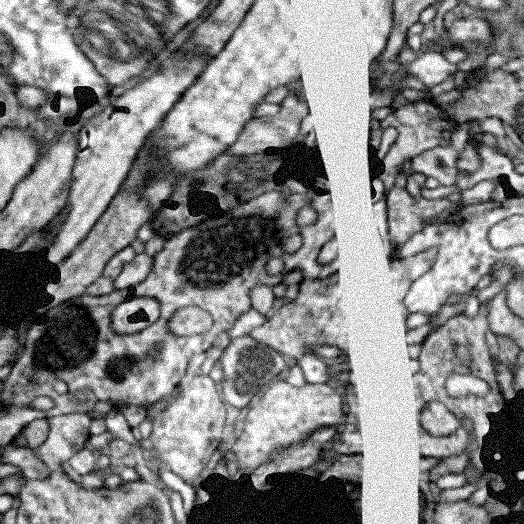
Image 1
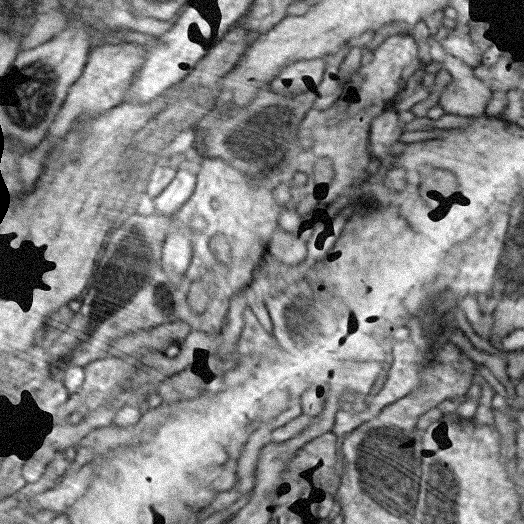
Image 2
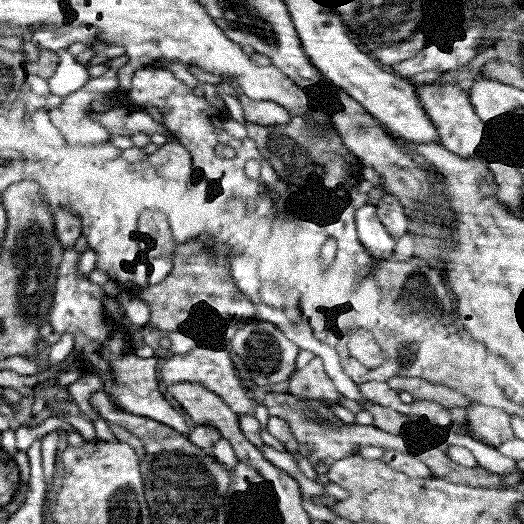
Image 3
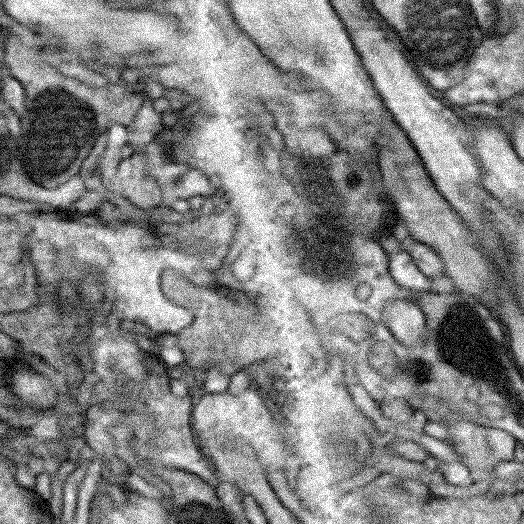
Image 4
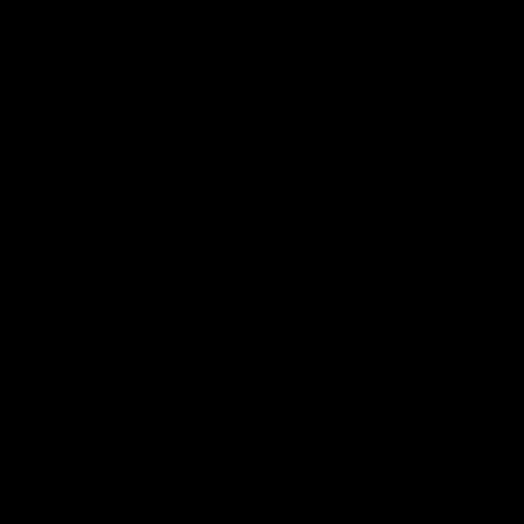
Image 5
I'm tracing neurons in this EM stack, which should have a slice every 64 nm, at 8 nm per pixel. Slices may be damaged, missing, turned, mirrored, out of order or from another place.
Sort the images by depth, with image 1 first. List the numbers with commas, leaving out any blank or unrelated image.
1, 4, 3, 2

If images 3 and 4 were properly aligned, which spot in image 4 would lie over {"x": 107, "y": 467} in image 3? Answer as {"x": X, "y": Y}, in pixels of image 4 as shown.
{"x": 139, "y": 517}

